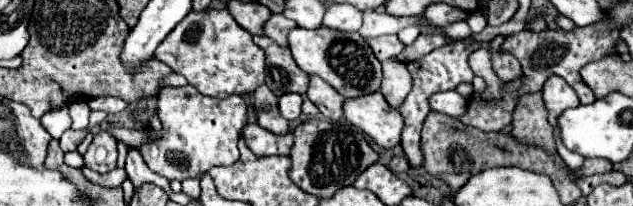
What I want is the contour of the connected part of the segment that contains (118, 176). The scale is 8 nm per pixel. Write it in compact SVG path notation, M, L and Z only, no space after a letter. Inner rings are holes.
M82 167L82 173L84 173L84 177L88 181L92 181L96 185L104 185L104 187L118 187L126 179L126 171L124 169L114 169L110 173L100 175L100 173L96 173L96 171L88 169L88 167Z

